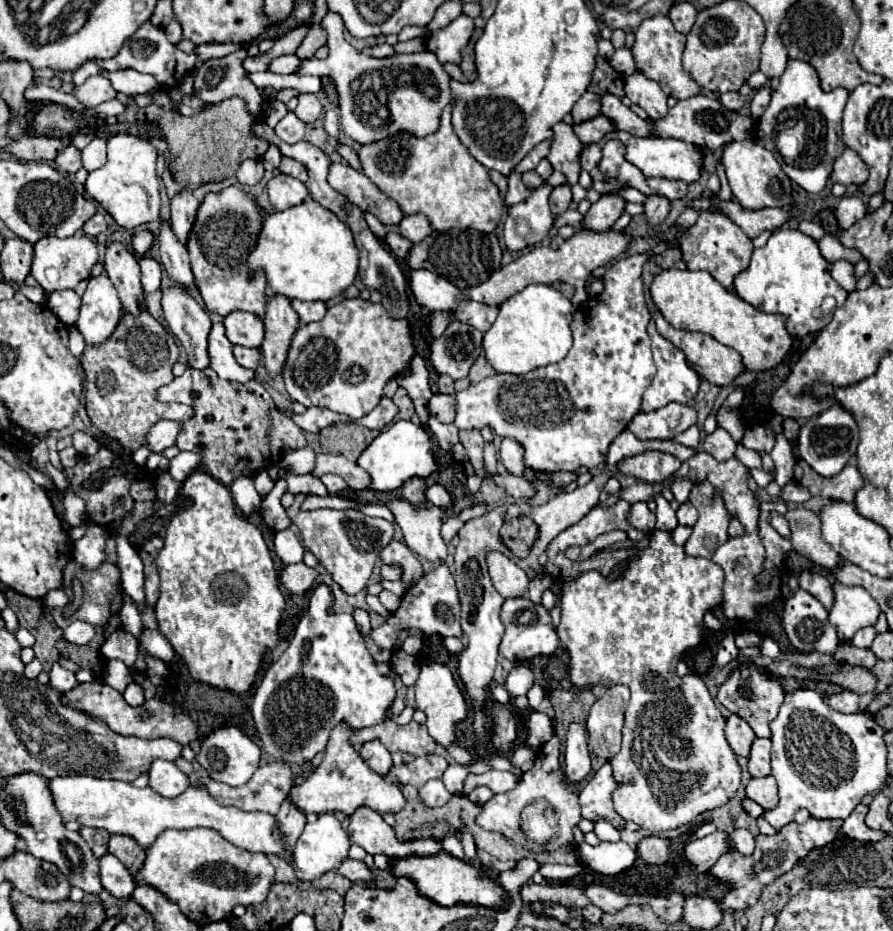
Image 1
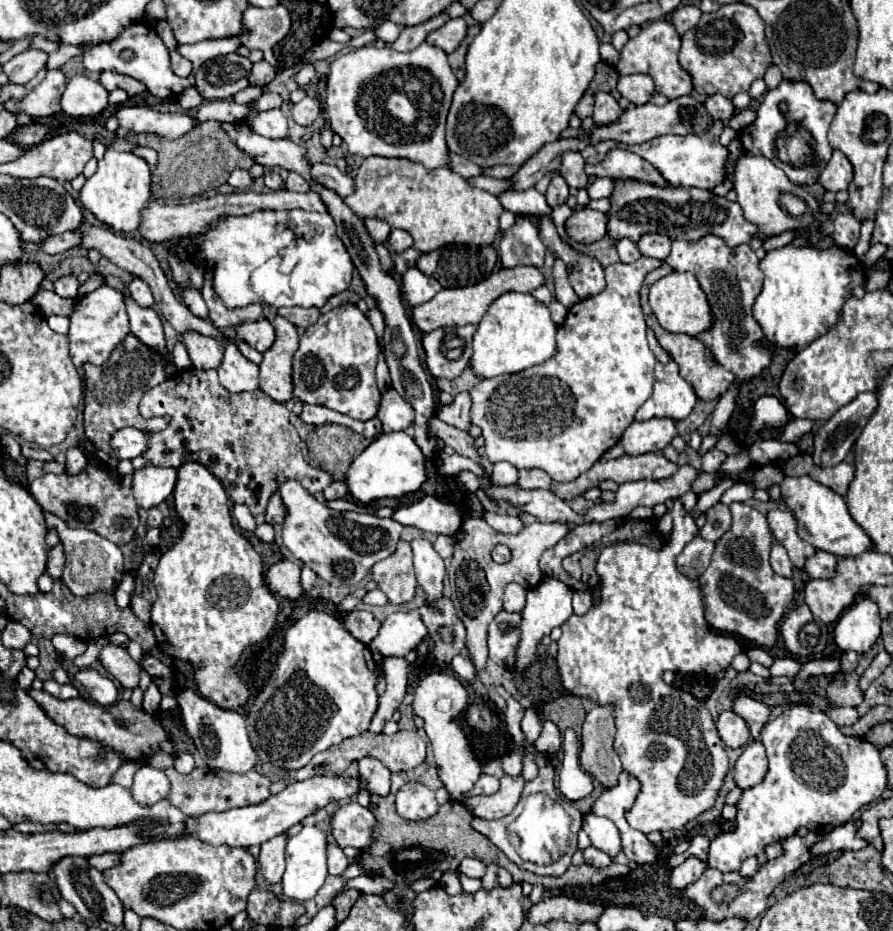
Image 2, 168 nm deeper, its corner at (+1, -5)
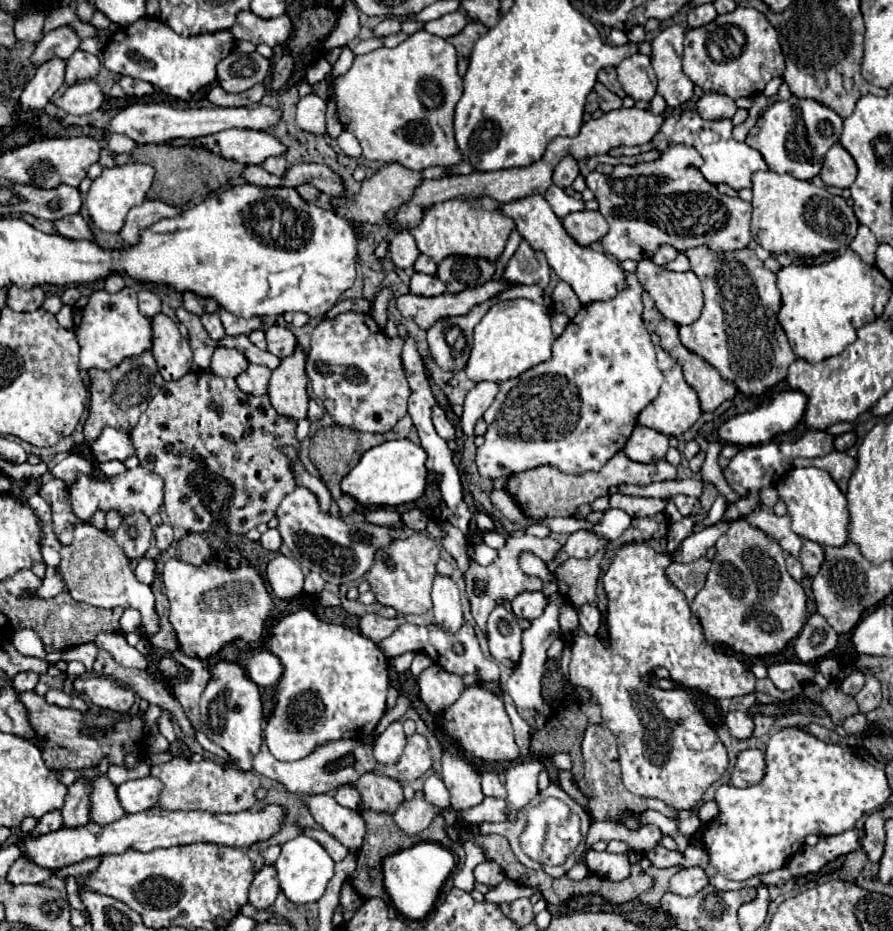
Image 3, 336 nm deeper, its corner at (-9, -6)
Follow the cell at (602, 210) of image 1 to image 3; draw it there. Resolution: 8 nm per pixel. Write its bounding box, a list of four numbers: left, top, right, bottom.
[563,210,609,246]

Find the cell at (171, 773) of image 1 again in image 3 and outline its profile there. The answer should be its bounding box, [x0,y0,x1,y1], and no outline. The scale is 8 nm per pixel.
[117,776,163,814]

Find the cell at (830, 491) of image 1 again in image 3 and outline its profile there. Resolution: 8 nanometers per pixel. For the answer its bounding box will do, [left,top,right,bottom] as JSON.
[793,452,857,492]

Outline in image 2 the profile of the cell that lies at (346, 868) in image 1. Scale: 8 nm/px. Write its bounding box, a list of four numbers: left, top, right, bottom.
[327,841,349,875]

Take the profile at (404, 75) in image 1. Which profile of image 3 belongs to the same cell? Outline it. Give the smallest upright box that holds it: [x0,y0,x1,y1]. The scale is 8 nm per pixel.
[335,30,463,170]

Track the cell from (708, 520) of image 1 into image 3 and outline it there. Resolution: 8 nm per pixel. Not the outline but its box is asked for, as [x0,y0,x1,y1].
[667,556,711,600]

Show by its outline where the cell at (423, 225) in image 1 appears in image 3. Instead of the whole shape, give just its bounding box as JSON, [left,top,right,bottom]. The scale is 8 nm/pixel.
[389,230,419,270]

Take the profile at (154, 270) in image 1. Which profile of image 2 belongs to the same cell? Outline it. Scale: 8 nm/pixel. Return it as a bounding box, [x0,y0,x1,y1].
[127,279,153,307]

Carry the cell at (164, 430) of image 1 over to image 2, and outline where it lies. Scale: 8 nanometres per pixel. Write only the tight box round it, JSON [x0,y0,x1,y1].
[109,427,147,459]

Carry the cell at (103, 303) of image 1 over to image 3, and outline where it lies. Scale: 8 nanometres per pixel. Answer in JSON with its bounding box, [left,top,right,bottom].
[73,288,151,370]

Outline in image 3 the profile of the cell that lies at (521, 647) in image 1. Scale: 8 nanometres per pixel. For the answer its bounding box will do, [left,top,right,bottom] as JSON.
[487,606,521,664]

